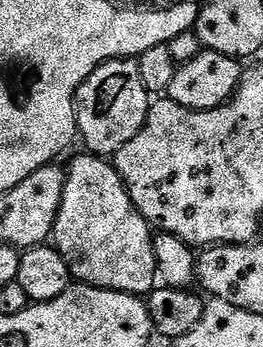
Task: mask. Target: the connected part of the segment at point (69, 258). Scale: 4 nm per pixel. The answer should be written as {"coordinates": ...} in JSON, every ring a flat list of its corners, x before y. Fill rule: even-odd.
{"coordinates":[[82,154,76,157,69,167,67,166,62,204,56,213,52,242,66,260,67,267,77,283,137,296,151,293,158,278,153,237,151,226,130,200,129,192,124,181,118,176,115,165,103,157]]}

